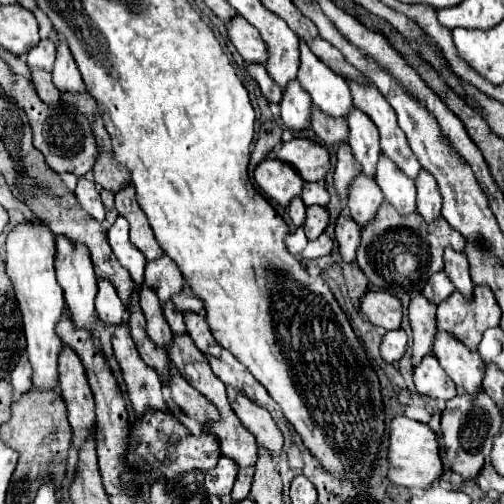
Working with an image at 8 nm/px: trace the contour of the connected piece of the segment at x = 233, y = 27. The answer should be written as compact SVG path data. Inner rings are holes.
M235 15L233 19L229 19L227 35L245 63L265 63L265 43L261 41L261 35L253 29L253 25L249 25L243 17Z

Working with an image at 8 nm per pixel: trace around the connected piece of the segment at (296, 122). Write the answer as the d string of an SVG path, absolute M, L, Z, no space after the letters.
M293 79L287 83L287 87L283 89L283 99L279 103L281 109L281 121L289 127L289 129L305 129L311 117L311 97L309 93Z

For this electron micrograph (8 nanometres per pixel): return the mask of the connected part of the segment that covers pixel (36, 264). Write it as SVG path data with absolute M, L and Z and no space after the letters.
M23 221L7 235L7 275L15 287L15 295L23 313L27 359L33 367L33 385L39 389L57 387L57 357L63 341L55 333L55 325L65 311L63 289L55 279L55 235L43 221Z

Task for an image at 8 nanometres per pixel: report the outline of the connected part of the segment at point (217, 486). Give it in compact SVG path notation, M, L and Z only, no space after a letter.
M221 457L215 469L205 473L205 489L217 497L229 495L237 477L237 463L229 457Z

